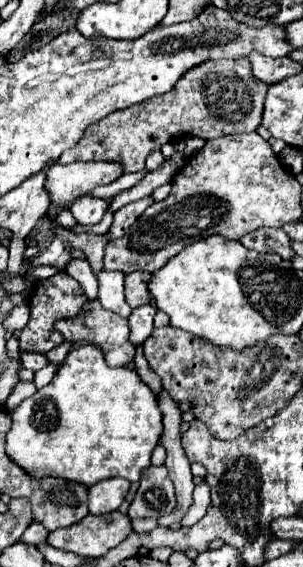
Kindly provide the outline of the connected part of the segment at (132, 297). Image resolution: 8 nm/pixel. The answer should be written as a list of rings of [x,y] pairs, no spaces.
[[[129,272],[125,274],[125,300],[131,308],[139,308],[151,302],[151,294],[147,292],[147,280],[151,274],[147,272]]]

